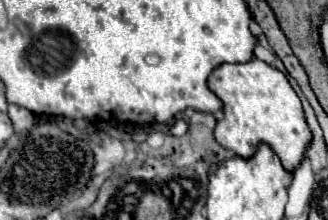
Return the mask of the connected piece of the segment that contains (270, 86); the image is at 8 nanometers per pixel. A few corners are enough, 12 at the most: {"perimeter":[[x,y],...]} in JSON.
{"perimeter":[[258,58],[220,64],[214,138],[250,158],[266,142],[296,170],[310,142],[300,98]]}

